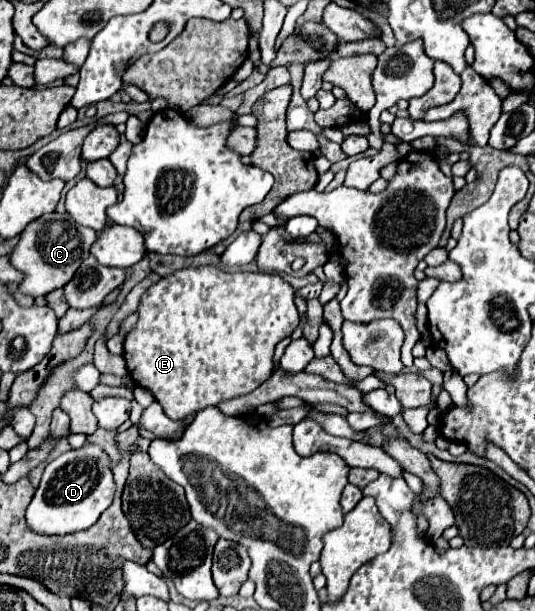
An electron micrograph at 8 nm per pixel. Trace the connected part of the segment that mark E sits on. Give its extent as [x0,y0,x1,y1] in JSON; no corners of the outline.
[123,265,299,421]

